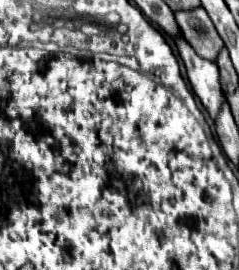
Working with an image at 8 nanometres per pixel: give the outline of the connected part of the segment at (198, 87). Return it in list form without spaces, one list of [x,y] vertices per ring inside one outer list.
[[[175,36],[175,44],[177,44],[179,56],[187,68],[187,78],[189,78],[193,94],[201,100],[201,104],[211,114],[211,118],[215,118],[219,112],[219,106],[223,102],[217,64],[199,58],[199,54],[195,54],[195,50],[191,50],[191,46],[187,46],[187,40],[183,36]]]

